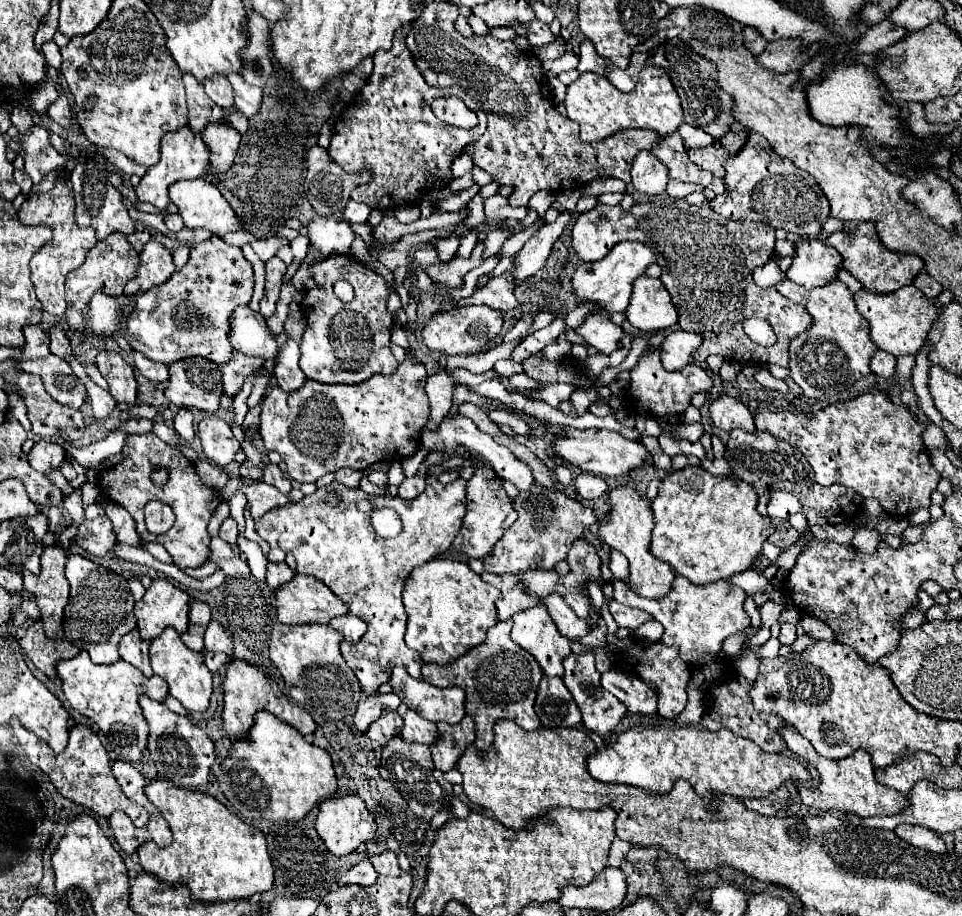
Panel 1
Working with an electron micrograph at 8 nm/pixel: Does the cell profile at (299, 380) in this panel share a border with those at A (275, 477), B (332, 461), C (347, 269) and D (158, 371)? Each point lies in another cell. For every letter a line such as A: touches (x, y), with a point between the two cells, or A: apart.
A: apart
B: touches (292, 390)
C: touches (299, 363)
D: apart

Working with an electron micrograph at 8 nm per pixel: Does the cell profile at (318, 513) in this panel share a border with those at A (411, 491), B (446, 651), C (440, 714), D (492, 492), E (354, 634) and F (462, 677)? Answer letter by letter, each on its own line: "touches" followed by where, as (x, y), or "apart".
A: touches (419, 494)
B: touches (405, 609)
C: touches (405, 670)
D: touches (463, 517)
E: touches (365, 631)
F: touches (421, 672)

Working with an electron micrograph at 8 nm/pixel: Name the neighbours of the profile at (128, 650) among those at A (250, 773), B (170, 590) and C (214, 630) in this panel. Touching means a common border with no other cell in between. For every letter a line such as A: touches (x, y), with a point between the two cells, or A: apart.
A: apart
B: touches (140, 636)
C: apart

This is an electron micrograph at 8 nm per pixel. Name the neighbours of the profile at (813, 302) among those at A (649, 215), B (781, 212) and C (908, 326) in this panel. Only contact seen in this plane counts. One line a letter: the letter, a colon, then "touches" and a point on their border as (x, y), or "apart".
A: touches (804, 330)
B: apart
C: touches (866, 321)

